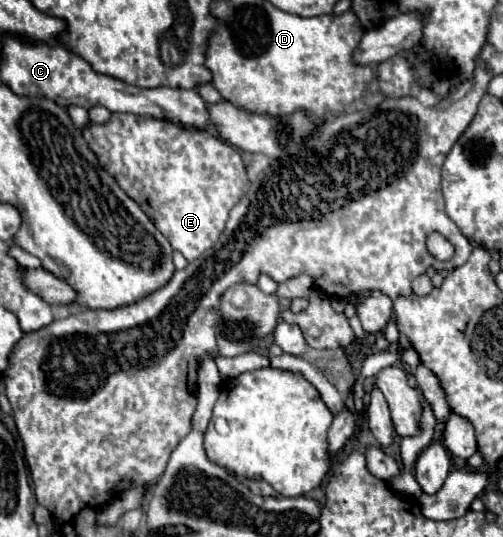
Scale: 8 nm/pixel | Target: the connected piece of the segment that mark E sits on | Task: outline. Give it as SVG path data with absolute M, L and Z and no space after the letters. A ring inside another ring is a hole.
M112 114L112 118L104 124L90 122L84 126L82 136L98 156L100 166L114 176L120 188L136 204L140 204L140 208L148 214L148 218L164 234L172 248L182 252L188 262L200 258L202 252L216 244L224 232L230 210L240 202L240 196L244 196L248 188L248 176L238 150L204 130L190 132L186 128L174 126L172 122L156 120L150 116Z

